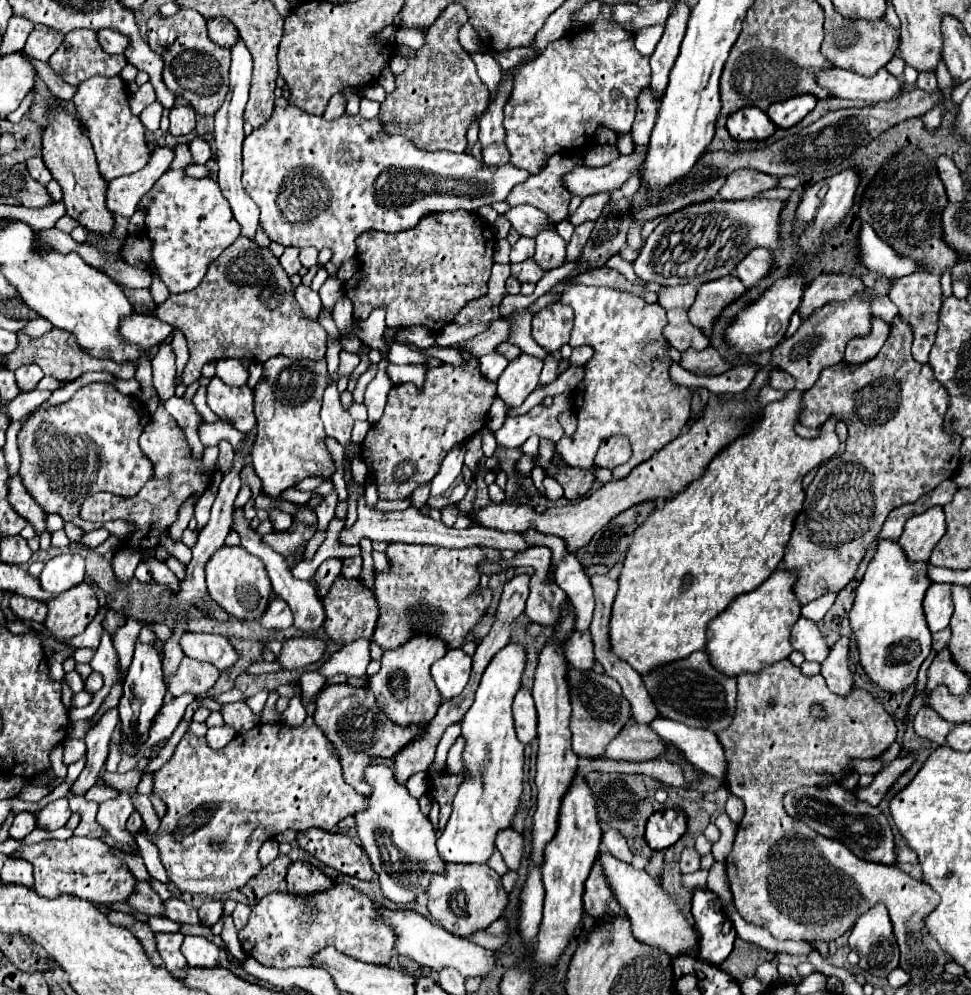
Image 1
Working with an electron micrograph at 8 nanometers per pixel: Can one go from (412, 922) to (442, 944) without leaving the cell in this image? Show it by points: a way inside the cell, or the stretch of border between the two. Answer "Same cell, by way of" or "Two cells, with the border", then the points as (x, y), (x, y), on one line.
Same cell, by way of (427, 937)

